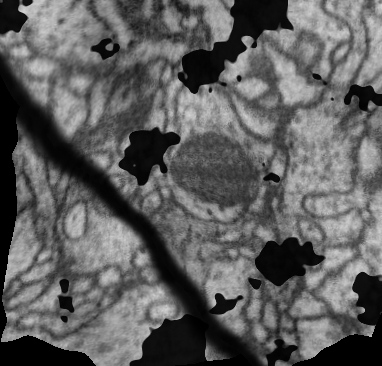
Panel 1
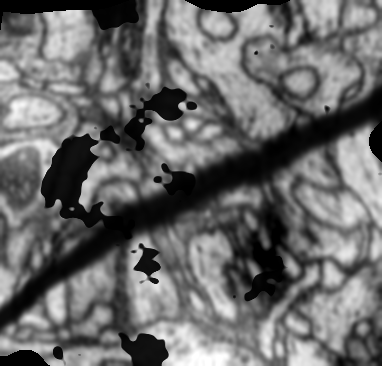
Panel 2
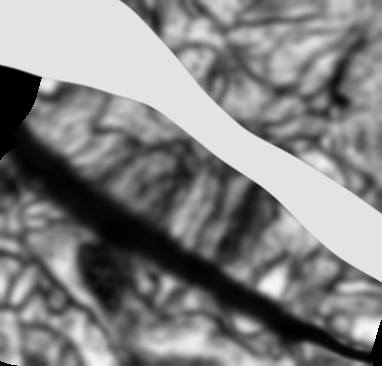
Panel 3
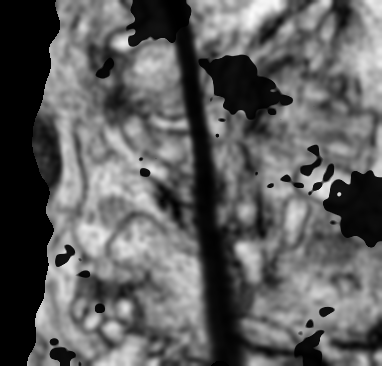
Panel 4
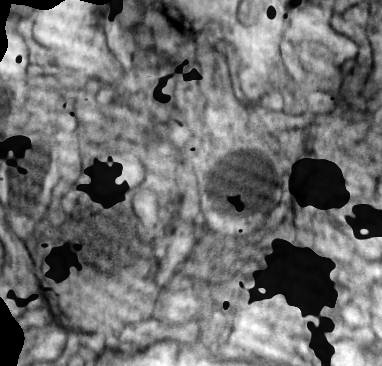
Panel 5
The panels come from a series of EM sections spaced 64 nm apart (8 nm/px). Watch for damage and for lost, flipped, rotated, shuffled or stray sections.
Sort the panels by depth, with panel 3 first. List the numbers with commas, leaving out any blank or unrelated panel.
3, 4, 5, 1, 2

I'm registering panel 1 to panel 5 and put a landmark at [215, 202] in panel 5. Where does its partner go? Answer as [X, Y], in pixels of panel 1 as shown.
[181, 180]

